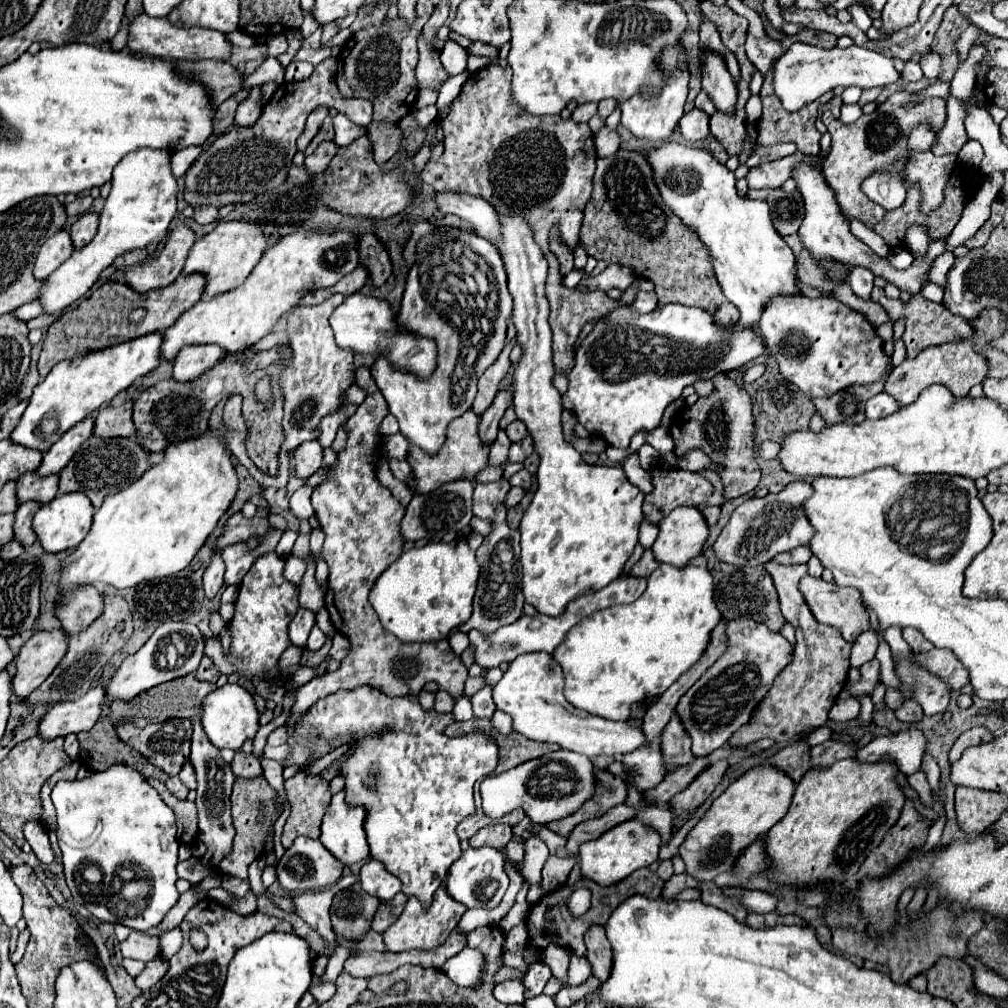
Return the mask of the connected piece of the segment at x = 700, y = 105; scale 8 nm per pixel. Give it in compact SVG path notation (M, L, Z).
M703 89L699 91L699 95L697 95L697 99L695 99L695 107L697 107L697 109L703 109L703 111L709 113L709 115L715 113L715 105L713 105L713 101L707 97L707 93L705 93Z

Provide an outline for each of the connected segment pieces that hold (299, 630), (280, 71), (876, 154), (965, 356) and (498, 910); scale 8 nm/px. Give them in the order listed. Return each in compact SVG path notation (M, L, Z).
M299 609L293 621L289 623L289 641L295 647L305 647L311 627L315 625L315 615L307 613L307 609Z
M269 57L261 66L243 81L243 87L253 88L269 81L275 81L278 85L284 83L285 69L281 67L277 58Z
M897 91L893 93L883 105L879 105L871 115L861 115L855 123L843 123L839 119L833 119L827 123L827 131L831 133L833 137L833 143L831 143L831 151L829 155L823 159L821 163L821 173L823 173L823 179L827 181L827 185L833 189L833 195L837 199L837 205L843 213L845 219L859 219L861 223L865 223L867 227L873 227L877 221L883 219L883 209L879 209L879 205L875 205L873 201L867 201L867 197L863 197L863 191L861 191L861 183L873 175L875 171L879 169L887 169L887 165L893 165L893 161L901 155L901 153L907 153L907 137L911 133L911 129L917 125L917 123L923 123L927 121L935 131L939 131L945 123L945 99L939 99L935 97L933 101L923 101L919 105L907 105L907 99L911 97L913 93L909 91Z
M957 341L937 349L925 349L925 353L919 353L919 357L905 359L899 367L893 367L893 371L887 377L885 391L901 407L907 407L919 397L923 389L935 383L945 385L953 393L953 397L965 397L973 385L985 379L985 375L987 375L987 361L983 361L983 357L979 357L979 353L973 351L971 341Z
M505 857L505 869L507 869L507 875L509 875L509 879L511 879L511 885L509 885L509 889L507 889L507 893L505 893L501 905L495 907L495 909L491 909L491 911L487 911L487 909L467 909L467 911L463 913L459 925L457 925L463 933L471 933L475 927L481 927L481 925L499 923L501 917L513 907L515 895L517 895L519 889L521 889L523 877L515 871L515 865L507 863L507 857Z

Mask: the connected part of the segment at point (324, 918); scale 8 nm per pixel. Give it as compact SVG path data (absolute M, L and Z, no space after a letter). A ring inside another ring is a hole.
M347 875L343 877L333 889L325 889L325 891L317 891L317 893L301 893L293 897L293 911L305 921L309 923L315 931L319 931L323 935L323 939L335 943L335 933L331 929L331 921L329 921L329 905L333 895L343 889L353 885L358 878L355 875Z

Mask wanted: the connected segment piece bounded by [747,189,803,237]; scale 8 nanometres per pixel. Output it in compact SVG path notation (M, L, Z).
M747 191L749 197L761 197L769 203L771 213L775 217L775 225L781 227L777 229L777 233L791 235L797 233L801 221L803 221L803 201L797 197L783 197L783 191L779 191L779 195L771 195L771 193L761 193L761 191Z

